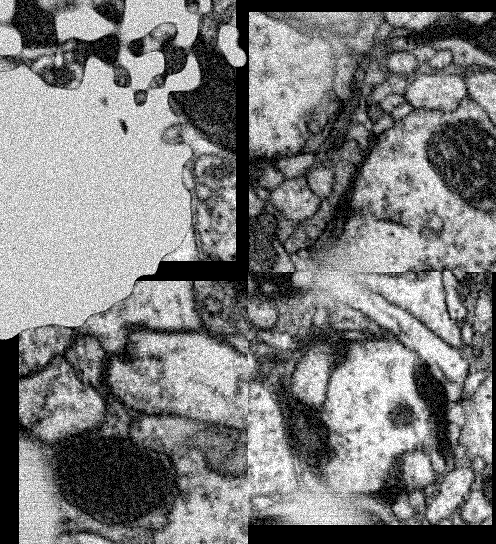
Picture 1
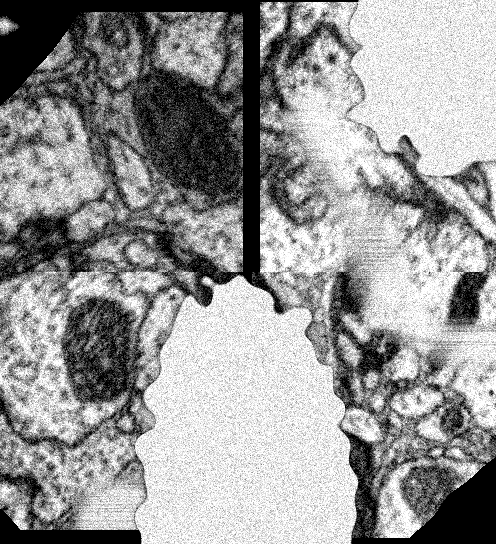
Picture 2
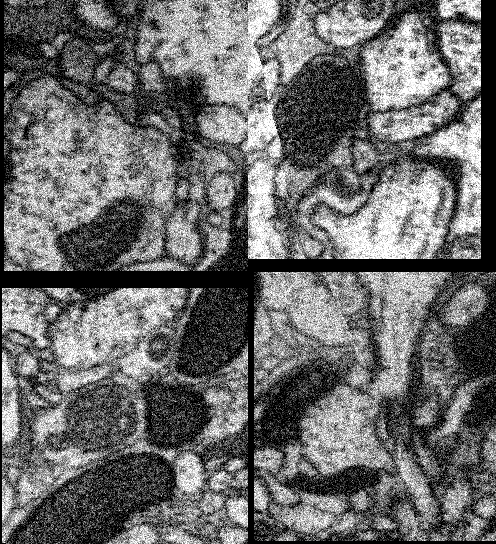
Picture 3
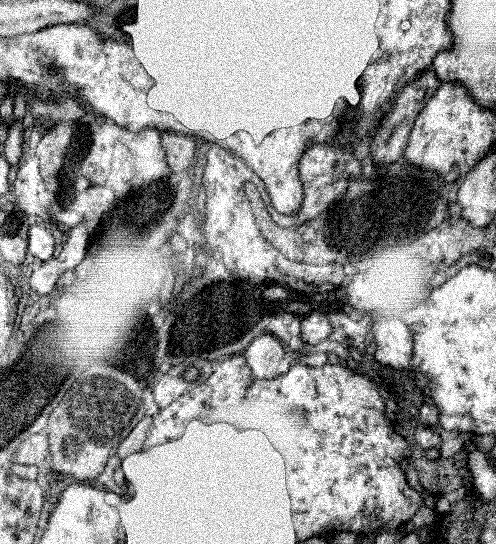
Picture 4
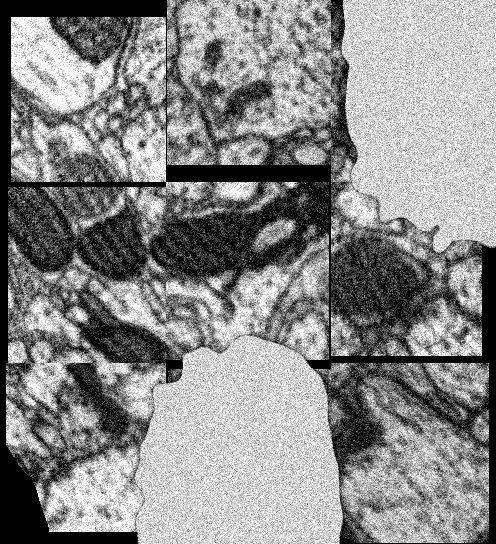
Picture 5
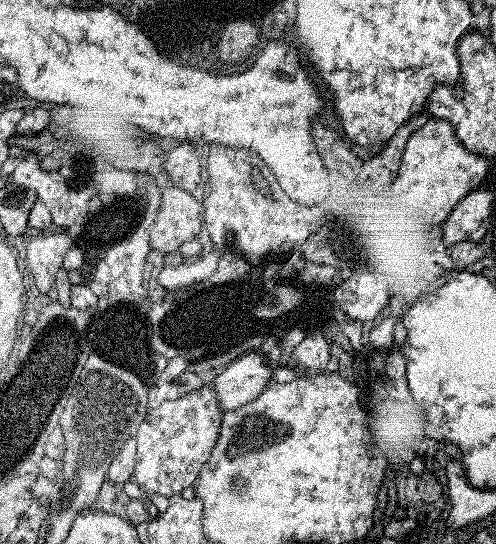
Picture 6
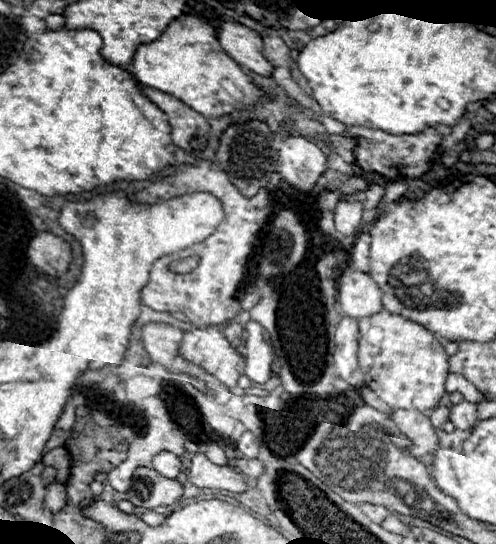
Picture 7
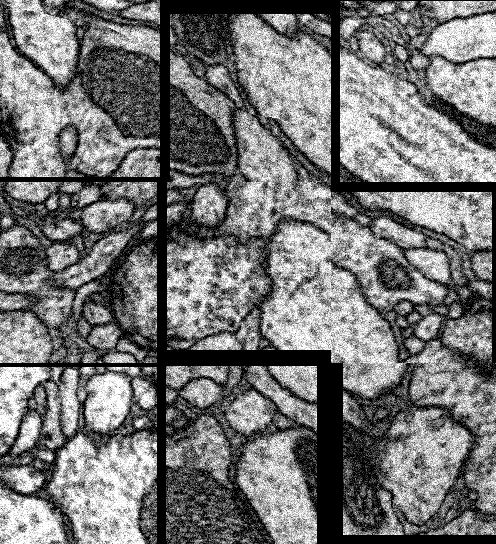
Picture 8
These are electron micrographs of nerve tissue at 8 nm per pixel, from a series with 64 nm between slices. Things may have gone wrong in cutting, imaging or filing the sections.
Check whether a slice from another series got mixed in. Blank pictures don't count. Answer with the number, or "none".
8

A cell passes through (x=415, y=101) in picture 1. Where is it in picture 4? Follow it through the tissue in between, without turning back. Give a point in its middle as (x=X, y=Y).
(x=266, y=357)

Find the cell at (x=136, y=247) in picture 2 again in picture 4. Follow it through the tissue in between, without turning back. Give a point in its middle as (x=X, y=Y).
(x=316, y=327)

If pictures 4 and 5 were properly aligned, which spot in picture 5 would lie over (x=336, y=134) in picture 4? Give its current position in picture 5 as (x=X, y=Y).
(x=355, y=393)

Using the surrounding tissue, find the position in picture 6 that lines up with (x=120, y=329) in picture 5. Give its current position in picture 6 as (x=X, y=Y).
(x=112, y=239)

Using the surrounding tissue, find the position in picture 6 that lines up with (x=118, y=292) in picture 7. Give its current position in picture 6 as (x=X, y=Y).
(x=215, y=120)

